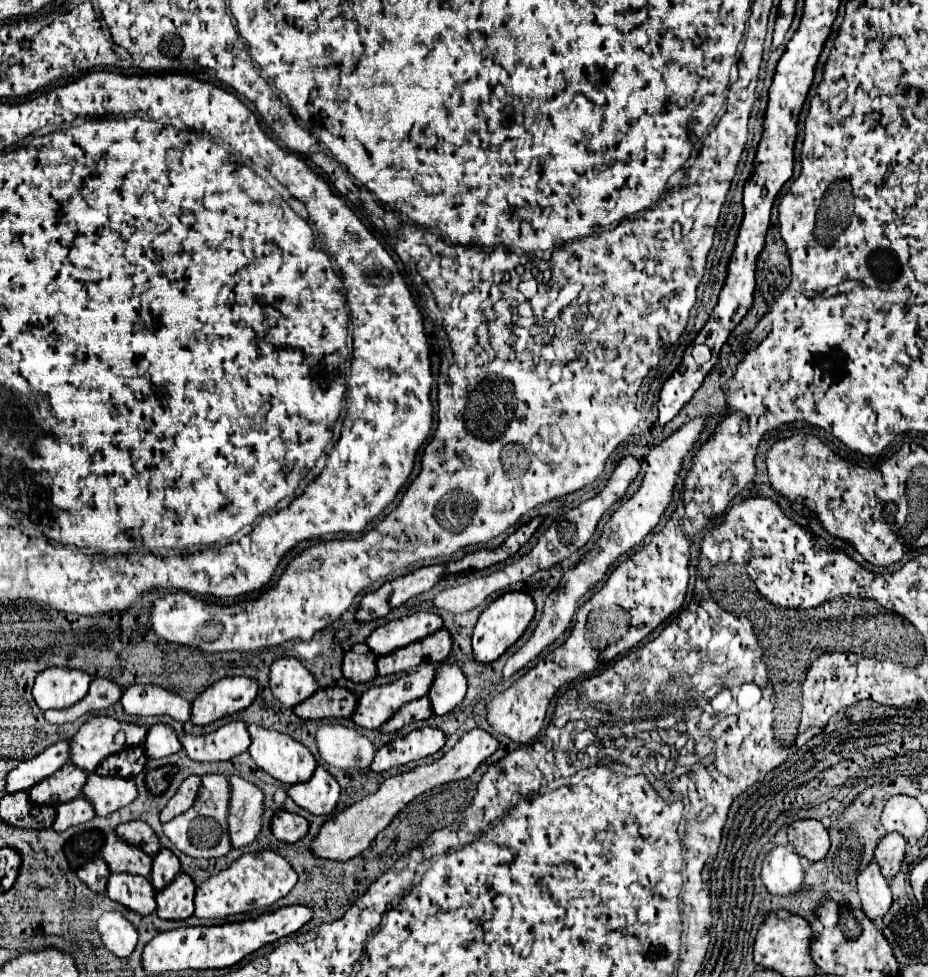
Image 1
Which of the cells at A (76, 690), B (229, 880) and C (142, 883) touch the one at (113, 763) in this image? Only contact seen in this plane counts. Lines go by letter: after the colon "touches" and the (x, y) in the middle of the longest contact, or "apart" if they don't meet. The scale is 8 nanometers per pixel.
A: apart
B: apart
C: apart

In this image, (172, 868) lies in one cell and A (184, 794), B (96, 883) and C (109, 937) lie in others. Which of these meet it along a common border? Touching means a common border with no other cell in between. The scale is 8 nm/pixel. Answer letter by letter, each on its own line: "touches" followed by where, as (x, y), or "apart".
A: apart
B: apart
C: apart

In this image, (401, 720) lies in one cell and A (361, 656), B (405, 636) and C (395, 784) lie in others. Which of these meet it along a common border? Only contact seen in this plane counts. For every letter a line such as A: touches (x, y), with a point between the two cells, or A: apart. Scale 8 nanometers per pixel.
A: apart
B: apart
C: apart

